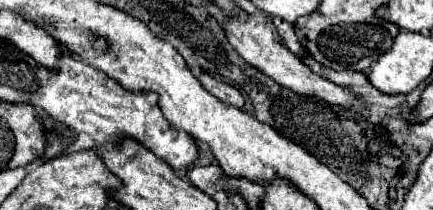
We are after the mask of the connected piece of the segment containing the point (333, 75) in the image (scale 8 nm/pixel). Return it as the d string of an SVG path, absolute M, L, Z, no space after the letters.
M306 56L304 62L306 62L306 66L310 66L310 70L312 70L314 74L320 74L322 78L326 78L326 80L338 84L338 86L352 88L352 86L364 86L364 84L368 84L368 80L366 80L366 76L364 76L362 72L354 72L354 70L334 72L332 68L324 68L324 66L320 66L320 64L318 64L314 58L310 58L310 56Z

